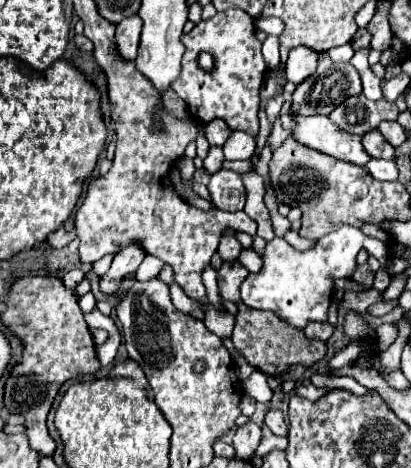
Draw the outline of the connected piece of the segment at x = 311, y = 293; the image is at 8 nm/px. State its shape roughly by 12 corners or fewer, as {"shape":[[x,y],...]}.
{"shape":[[348,225],[296,251],[276,237],[242,303],[296,329],[328,321],[332,277],[382,241]]}

